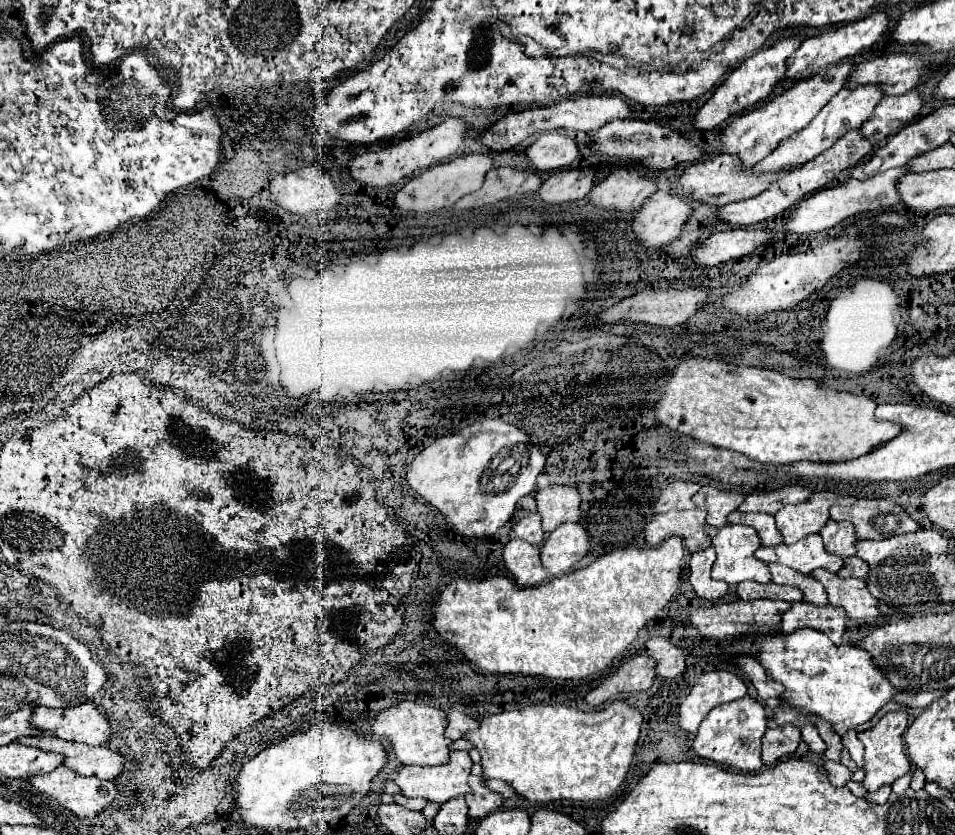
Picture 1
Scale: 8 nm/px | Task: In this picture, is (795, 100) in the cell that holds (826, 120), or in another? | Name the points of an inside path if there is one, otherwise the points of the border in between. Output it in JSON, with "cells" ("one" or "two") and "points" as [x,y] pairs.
{"cells":"two","points":[[796,134],[804,130],[817,116],[817,111],[824,108],[825,103],[828,103],[829,99],[832,99],[833,95],[837,94]]}

